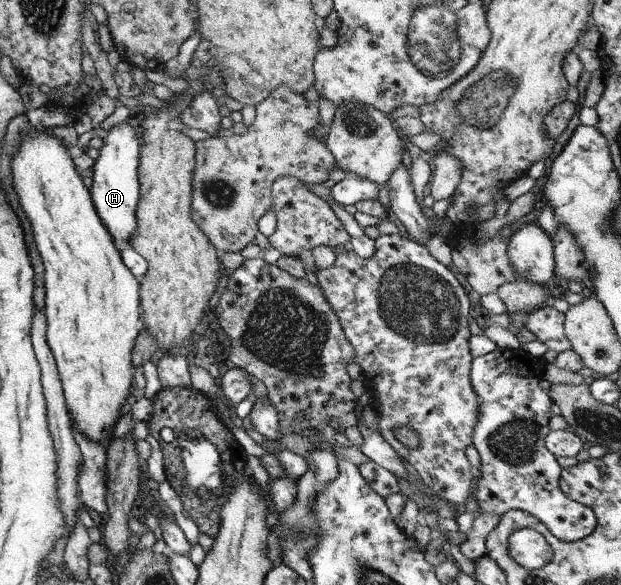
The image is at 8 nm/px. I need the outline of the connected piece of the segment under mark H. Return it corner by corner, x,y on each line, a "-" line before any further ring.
124,121
108,130
108,136
103,138
103,145
98,149
99,156
94,160
89,187
90,200
102,226
112,236
112,242
126,242
136,232
134,210
138,203
139,184
137,181
137,166
140,140
136,138
128,122

